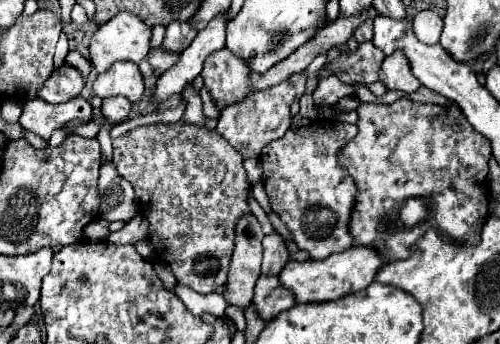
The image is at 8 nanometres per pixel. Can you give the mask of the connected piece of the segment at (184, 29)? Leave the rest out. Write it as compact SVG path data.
M172 22L166 28L162 48L172 54L182 54L192 44L194 38L196 38L196 30L188 22Z

